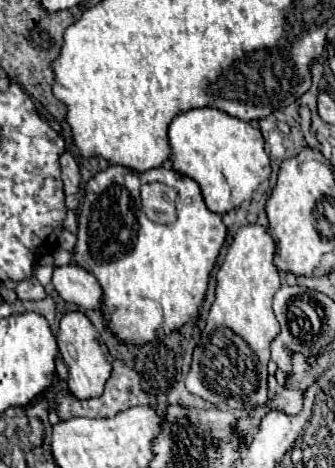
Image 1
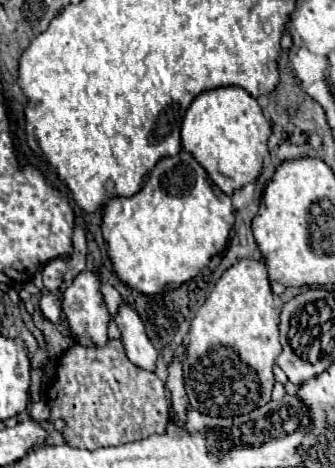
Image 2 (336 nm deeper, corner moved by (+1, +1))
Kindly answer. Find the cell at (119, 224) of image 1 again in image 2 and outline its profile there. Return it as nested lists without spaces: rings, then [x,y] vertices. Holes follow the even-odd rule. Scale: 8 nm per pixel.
[[[185,150],[175,156],[161,158],[145,186],[131,198],[115,198],[105,206],[103,214],[103,238],[117,276],[133,290],[143,294],[161,294],[167,288],[177,288],[183,282],[195,278],[211,260],[211,256],[223,252],[233,228],[231,198],[211,184],[205,168]]]

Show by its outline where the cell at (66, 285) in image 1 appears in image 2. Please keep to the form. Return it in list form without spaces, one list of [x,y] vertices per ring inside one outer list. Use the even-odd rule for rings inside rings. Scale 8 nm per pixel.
[[[121,304],[119,316],[115,318],[119,330],[121,330],[121,342],[125,346],[127,358],[143,370],[155,372],[157,370],[157,356],[159,352],[151,344],[151,340],[145,334],[145,326],[137,312],[133,312],[129,306]]]

